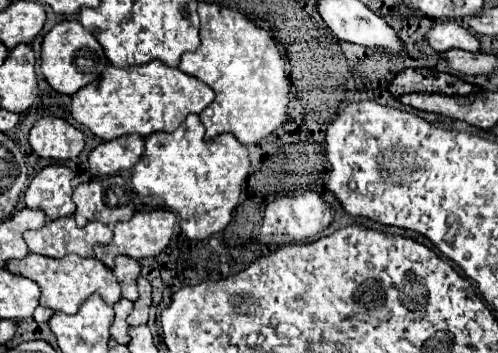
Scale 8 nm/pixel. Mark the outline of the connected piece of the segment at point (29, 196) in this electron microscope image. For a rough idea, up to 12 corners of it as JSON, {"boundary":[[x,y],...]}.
{"boundary":[[42,168],[24,194],[26,206],[52,220],[72,216],[74,172]]}

